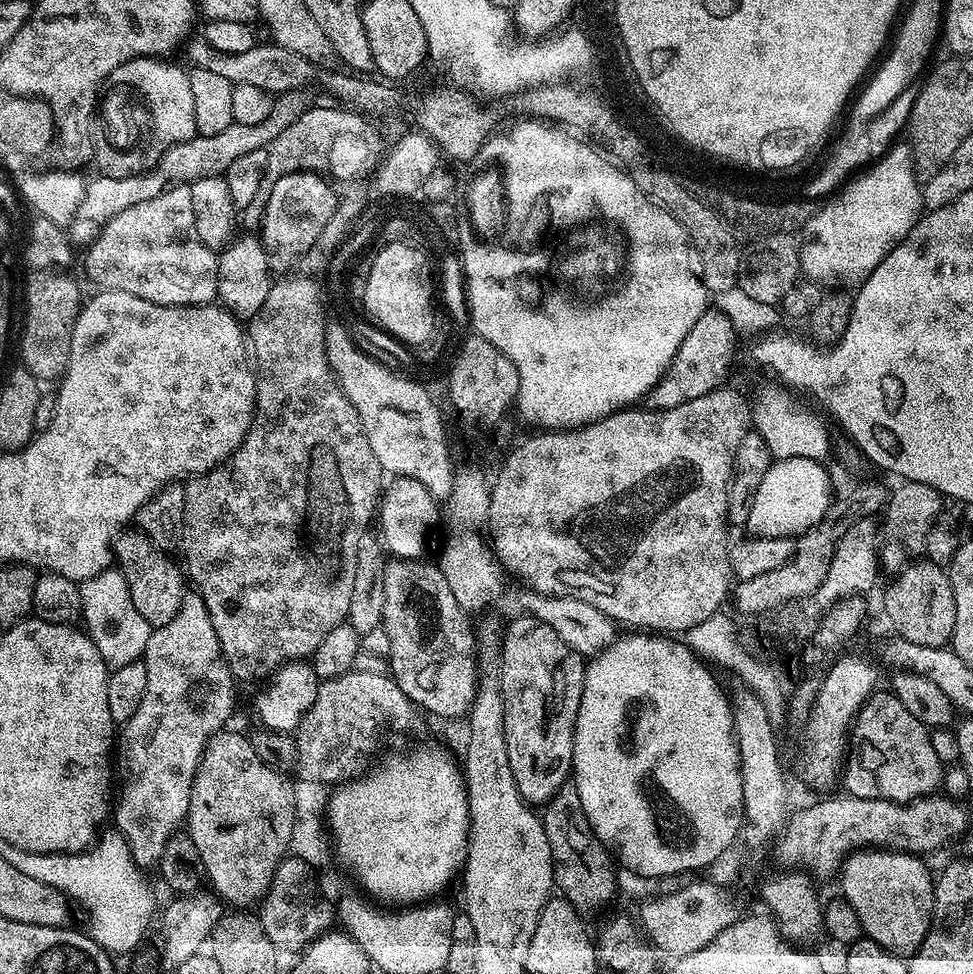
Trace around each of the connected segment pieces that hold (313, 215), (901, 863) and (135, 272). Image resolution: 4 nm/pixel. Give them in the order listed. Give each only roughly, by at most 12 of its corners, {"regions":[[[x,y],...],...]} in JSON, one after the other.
{"regions":[[[318,172],[275,183],[258,231],[273,273],[322,234],[338,195]],[[910,852],[838,869],[861,933],[895,956],[932,925],[934,876]],[[190,187],[122,210],[84,268],[162,306],[216,300]]]}

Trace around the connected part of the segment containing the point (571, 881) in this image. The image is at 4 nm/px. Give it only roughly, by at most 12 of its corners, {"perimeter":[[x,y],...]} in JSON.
{"perimeter":[[575,783],[542,819],[559,895],[581,914],[617,898],[613,857]]}

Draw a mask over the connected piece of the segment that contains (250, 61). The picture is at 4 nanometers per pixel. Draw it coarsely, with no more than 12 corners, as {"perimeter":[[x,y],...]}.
{"perimeter":[[203,38],[187,48],[195,67],[269,94],[307,80],[308,60],[258,42],[222,54]]}

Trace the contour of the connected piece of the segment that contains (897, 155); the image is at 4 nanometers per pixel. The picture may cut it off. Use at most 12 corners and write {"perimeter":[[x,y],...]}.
{"perimeter":[[904,146],[802,225],[798,268],[863,282],[922,215]]}

